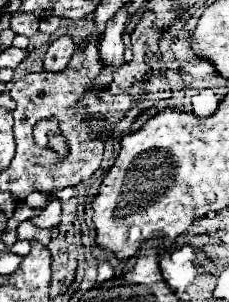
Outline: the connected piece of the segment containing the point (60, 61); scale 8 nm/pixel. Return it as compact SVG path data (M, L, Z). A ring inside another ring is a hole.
M68 35L56 39L44 55L44 71L64 71L74 53L74 43Z

